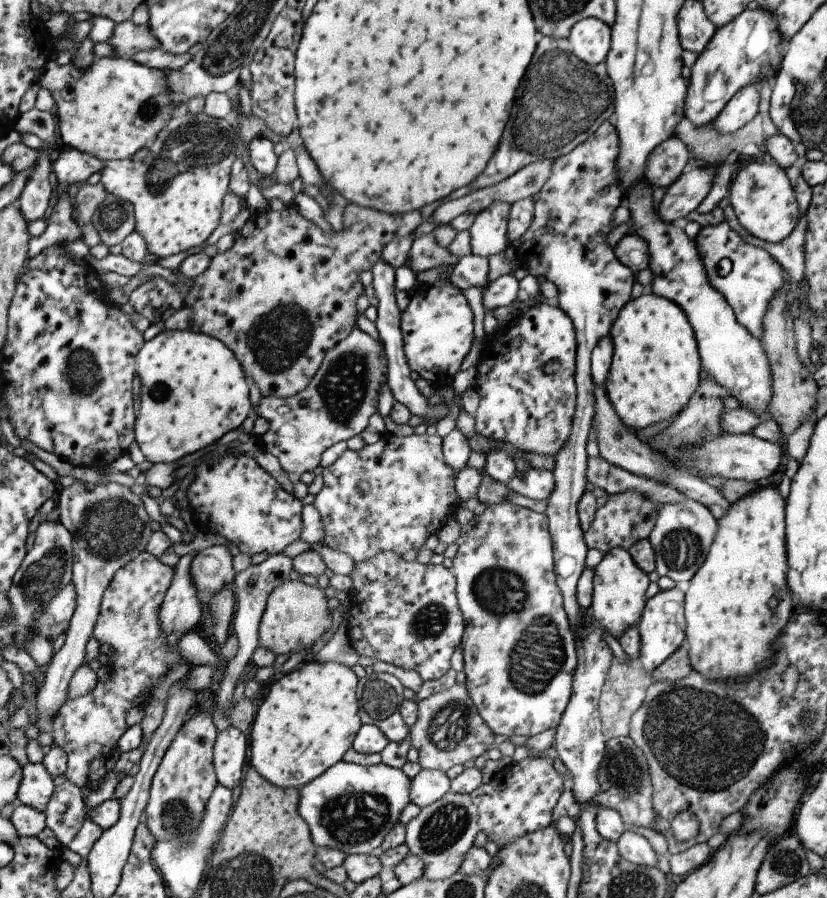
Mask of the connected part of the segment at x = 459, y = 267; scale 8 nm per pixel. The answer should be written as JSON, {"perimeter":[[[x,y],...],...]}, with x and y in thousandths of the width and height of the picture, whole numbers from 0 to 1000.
{"perimeter":[[[562,284],[547,295],[547,302],[541,310],[553,322],[579,318],[585,322],[590,317],[589,288],[577,284]]]}

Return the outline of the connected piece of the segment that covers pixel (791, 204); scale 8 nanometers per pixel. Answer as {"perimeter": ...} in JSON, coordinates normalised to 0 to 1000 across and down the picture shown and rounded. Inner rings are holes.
{"perimeter":[[[913,179],[901,183],[880,205],[881,227],[903,259],[927,269],[947,267],[964,248],[964,227],[949,190],[938,183]]]}

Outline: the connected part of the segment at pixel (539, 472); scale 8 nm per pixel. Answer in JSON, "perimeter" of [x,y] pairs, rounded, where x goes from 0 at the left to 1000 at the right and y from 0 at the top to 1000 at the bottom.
{"perimeter":[[[640,520],[634,527],[623,526],[611,540],[615,548],[642,557],[659,557],[669,546],[670,530],[665,523]]]}

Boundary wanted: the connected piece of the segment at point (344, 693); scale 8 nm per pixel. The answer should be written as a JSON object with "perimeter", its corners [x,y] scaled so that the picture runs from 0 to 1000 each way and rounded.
{"perimeter":[[[368,734],[348,741],[320,763],[316,782],[310,784],[310,795],[299,815],[302,820],[302,853],[328,873],[359,879],[412,847],[438,807],[430,783],[432,758],[422,743],[407,737],[388,738]]]}

